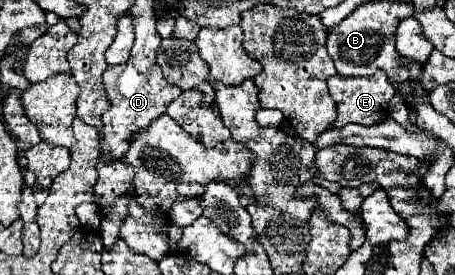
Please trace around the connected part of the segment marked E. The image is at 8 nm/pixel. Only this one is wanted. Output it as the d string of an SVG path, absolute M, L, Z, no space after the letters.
M383 71L371 75L371 77L343 77L343 75L333 75L327 79L329 85L329 95L333 97L337 105L337 119L335 127L343 127L347 123L359 123L359 125L373 125L383 121L383 117L389 115L387 103L395 95L393 85L387 81L387 75Z

